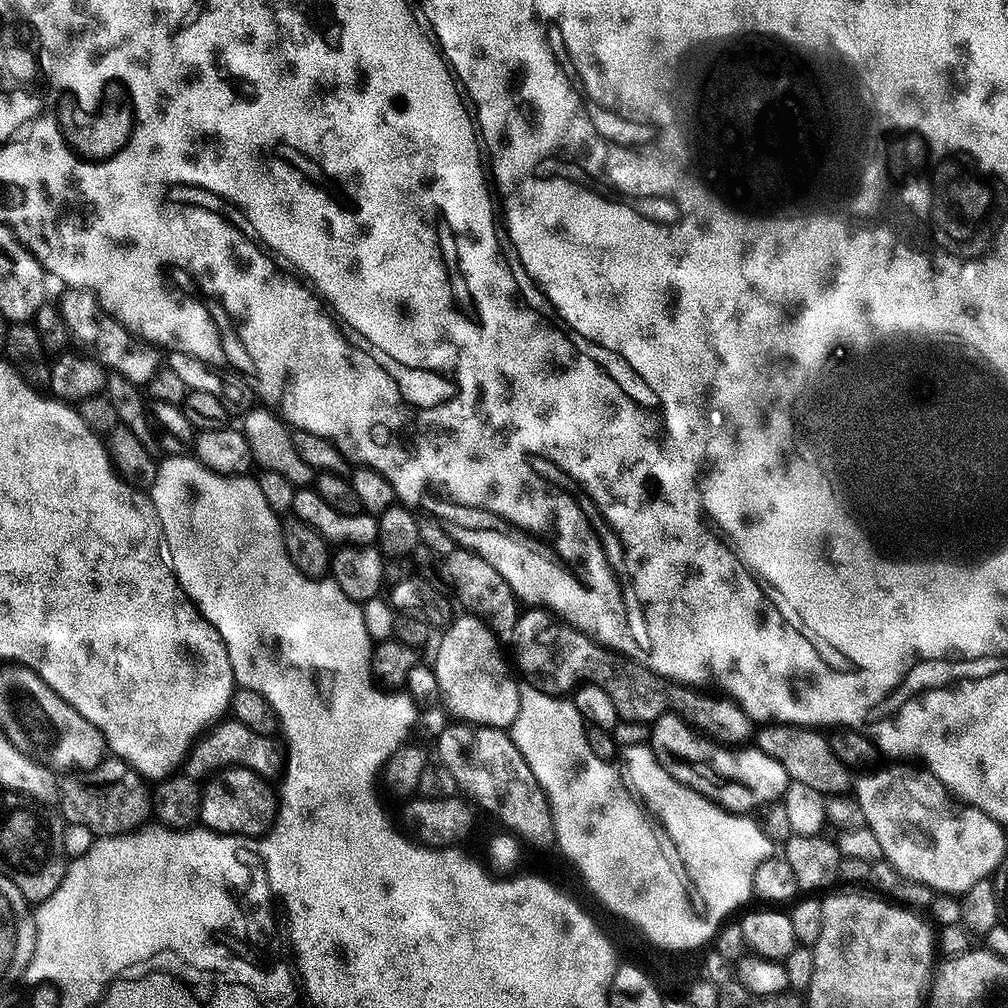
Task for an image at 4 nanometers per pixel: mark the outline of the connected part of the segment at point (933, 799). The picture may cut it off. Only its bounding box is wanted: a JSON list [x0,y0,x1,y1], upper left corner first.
[854,768,1006,894]

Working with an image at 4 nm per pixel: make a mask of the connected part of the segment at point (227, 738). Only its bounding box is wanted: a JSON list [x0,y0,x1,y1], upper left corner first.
[183,718,282,782]

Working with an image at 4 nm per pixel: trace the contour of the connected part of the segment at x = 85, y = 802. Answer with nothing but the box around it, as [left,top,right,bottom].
[58,758,150,837]

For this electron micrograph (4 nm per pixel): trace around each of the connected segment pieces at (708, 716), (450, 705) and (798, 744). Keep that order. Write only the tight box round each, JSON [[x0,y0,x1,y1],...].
[[510,610,754,746],[432,613,521,729],[754,723,850,797]]

